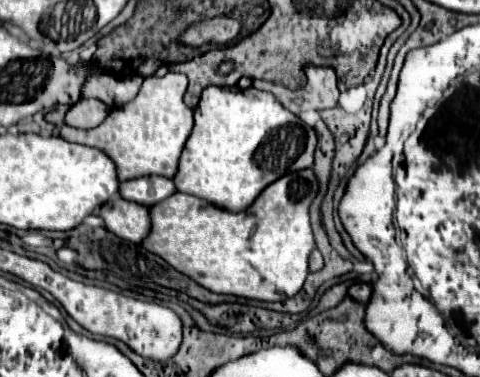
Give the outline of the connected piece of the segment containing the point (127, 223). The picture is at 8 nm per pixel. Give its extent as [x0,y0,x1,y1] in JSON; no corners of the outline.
[99,195,151,243]

